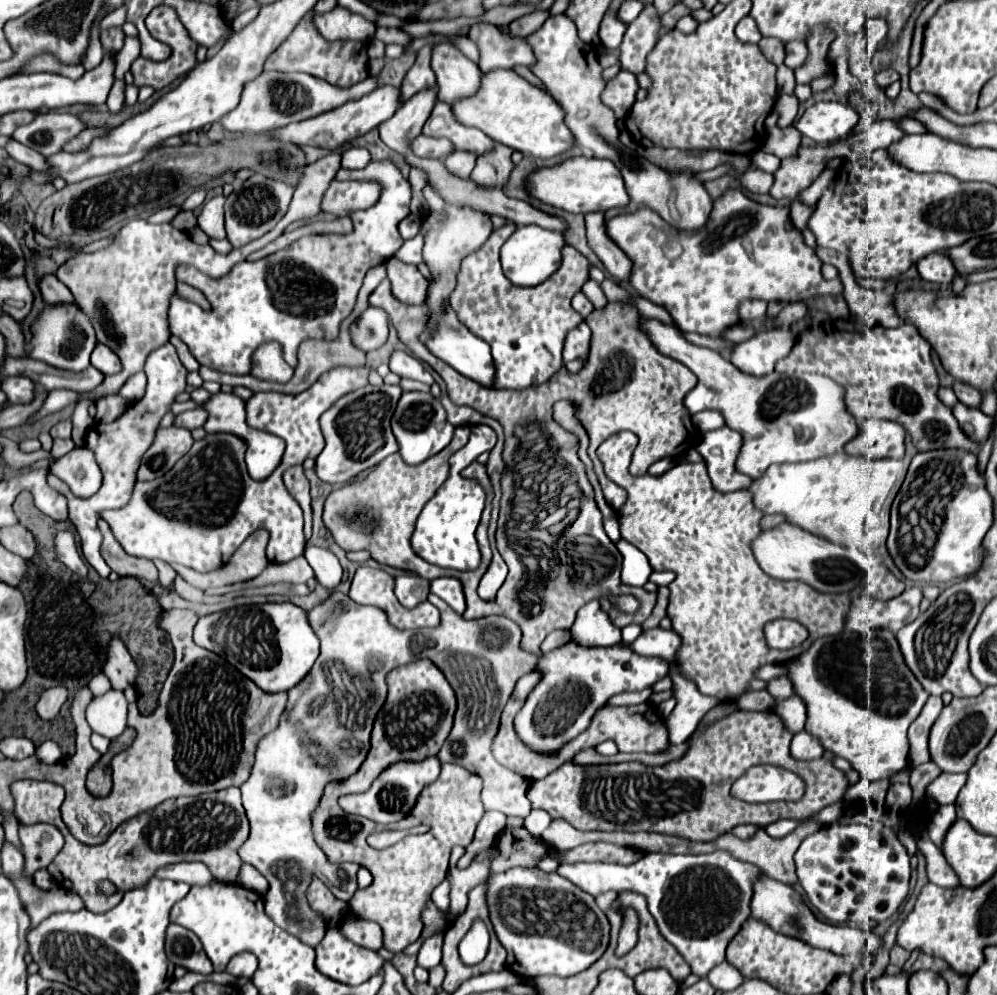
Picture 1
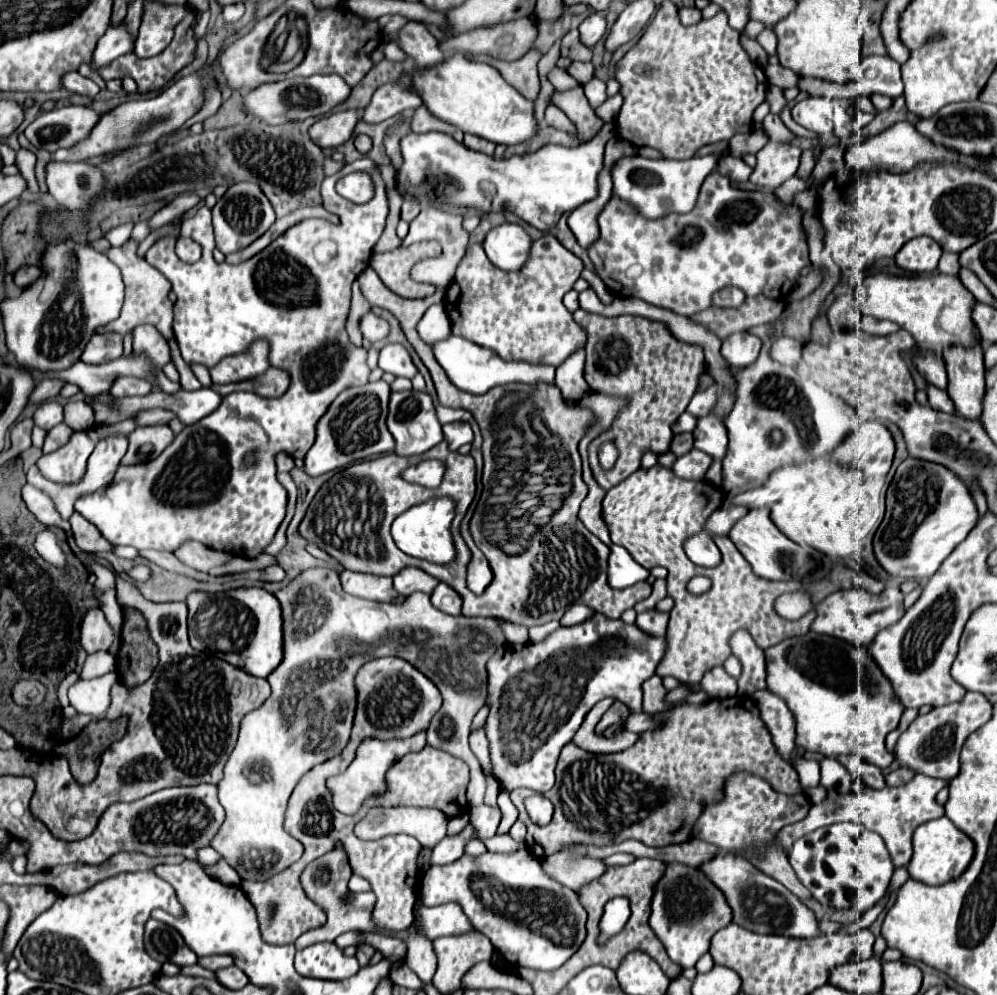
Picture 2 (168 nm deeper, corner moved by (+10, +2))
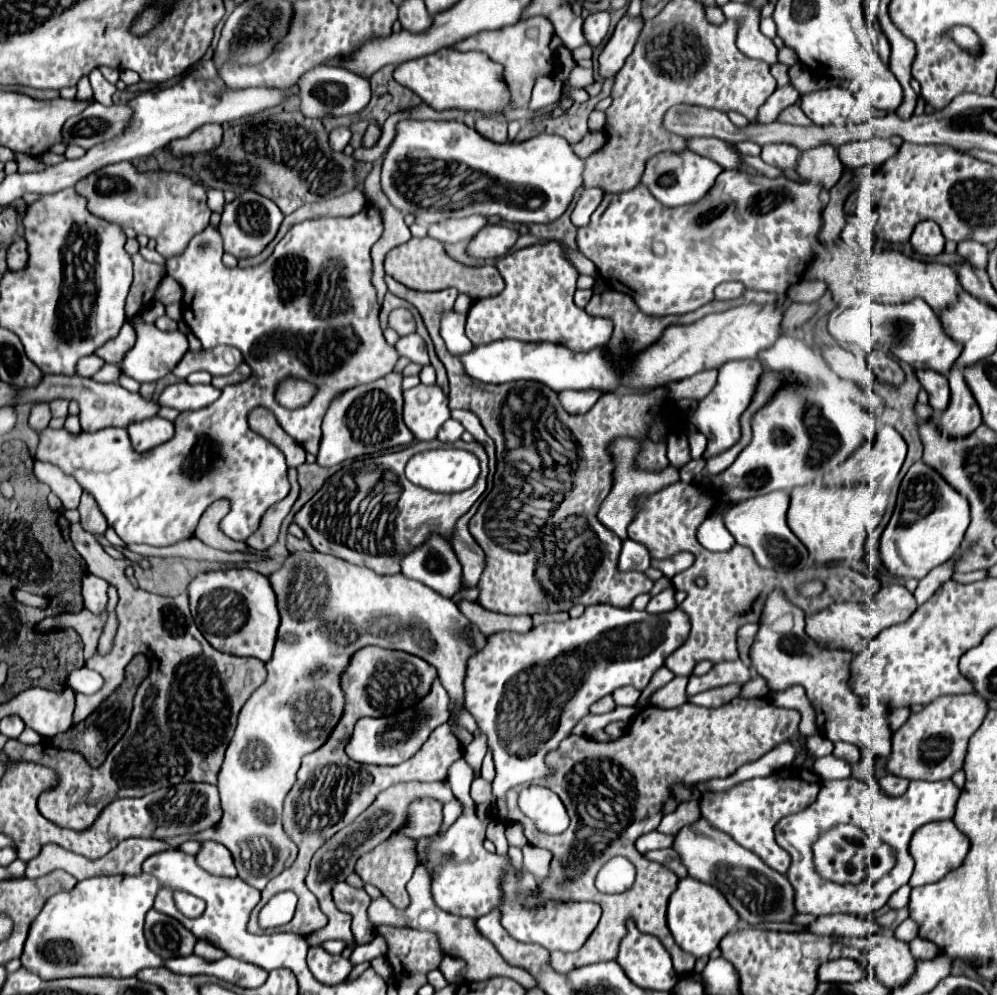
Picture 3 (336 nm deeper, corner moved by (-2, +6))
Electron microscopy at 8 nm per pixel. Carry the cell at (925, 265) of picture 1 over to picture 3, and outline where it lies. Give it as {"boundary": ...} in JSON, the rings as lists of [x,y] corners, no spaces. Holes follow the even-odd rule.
{"boundary":[[[924,220],[924,222],[920,222],[914,228],[912,238],[910,238],[910,244],[912,244],[912,248],[914,248],[916,254],[934,258],[934,256],[938,256],[938,254],[944,252],[946,240],[944,240],[942,230],[940,230],[940,226],[936,222]]]}

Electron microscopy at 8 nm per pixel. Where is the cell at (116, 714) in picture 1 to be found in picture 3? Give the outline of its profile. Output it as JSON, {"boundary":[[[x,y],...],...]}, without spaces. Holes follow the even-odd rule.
{"boundary":[[[78,668],[78,670],[70,672],[68,686],[72,686],[76,692],[92,696],[92,694],[96,694],[96,692],[102,690],[104,678],[98,672],[90,670],[90,668]]]}

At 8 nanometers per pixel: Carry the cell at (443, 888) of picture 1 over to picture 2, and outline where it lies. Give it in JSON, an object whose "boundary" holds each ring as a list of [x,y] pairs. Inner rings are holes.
{"boundary":[[[520,848],[510,854],[494,854],[486,852],[482,856],[468,856],[464,854],[452,864],[444,866],[430,866],[426,872],[424,886],[424,904],[426,906],[440,906],[448,902],[458,902],[474,924],[474,928],[490,938],[496,952],[504,956],[504,960],[512,966],[526,966],[536,970],[556,970],[562,966],[584,942],[586,938],[586,910],[582,908],[574,890],[554,882],[548,878],[534,854],[526,848]]]}

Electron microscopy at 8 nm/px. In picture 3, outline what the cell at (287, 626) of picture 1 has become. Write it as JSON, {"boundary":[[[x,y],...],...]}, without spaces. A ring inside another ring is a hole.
{"boundary":[[[226,570],[198,574],[188,586],[190,610],[202,636],[220,652],[234,656],[254,656],[262,662],[272,658],[278,638],[280,612],[276,594],[266,576],[254,570]]]}

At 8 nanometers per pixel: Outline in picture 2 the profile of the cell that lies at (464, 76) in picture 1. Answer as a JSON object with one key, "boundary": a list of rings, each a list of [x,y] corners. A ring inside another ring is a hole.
{"boundary":[[[408,22],[404,24],[396,36],[394,36],[396,44],[412,56],[414,64],[420,68],[428,68],[434,66],[438,62],[442,62],[446,56],[440,52],[436,38],[428,32],[426,24],[422,22]]]}

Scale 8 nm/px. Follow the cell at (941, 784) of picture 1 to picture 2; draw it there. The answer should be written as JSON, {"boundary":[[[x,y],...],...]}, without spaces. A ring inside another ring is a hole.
{"boundary":[[[916,774],[908,784],[898,786],[898,788],[874,790],[874,788],[868,788],[868,786],[862,784],[862,790],[852,790],[846,796],[840,792],[840,788],[832,788],[828,792],[828,796],[820,804],[810,806],[810,812],[808,812],[808,816],[804,820],[780,828],[780,832],[774,836],[774,840],[778,842],[778,846],[784,846],[782,850],[790,852],[796,838],[802,838],[802,836],[810,834],[810,832],[814,832],[816,828],[848,820],[848,822],[862,824],[868,830],[882,836],[886,848],[890,850],[892,864],[894,864],[894,870],[896,870],[896,868],[906,866],[910,862],[910,858],[912,858],[912,834],[914,834],[916,826],[920,826],[920,824],[924,824],[928,820],[944,816],[944,806],[940,806],[936,802],[936,794],[944,786],[946,786],[946,780],[924,778],[922,774]]]}

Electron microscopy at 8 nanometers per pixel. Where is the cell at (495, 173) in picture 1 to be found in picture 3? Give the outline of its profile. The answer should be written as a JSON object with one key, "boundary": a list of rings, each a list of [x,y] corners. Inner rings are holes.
{"boundary":[[[478,118],[476,120],[476,130],[484,138],[488,138],[492,142],[498,142],[498,144],[506,142],[506,138],[508,138],[508,122],[498,120],[498,118]]]}

